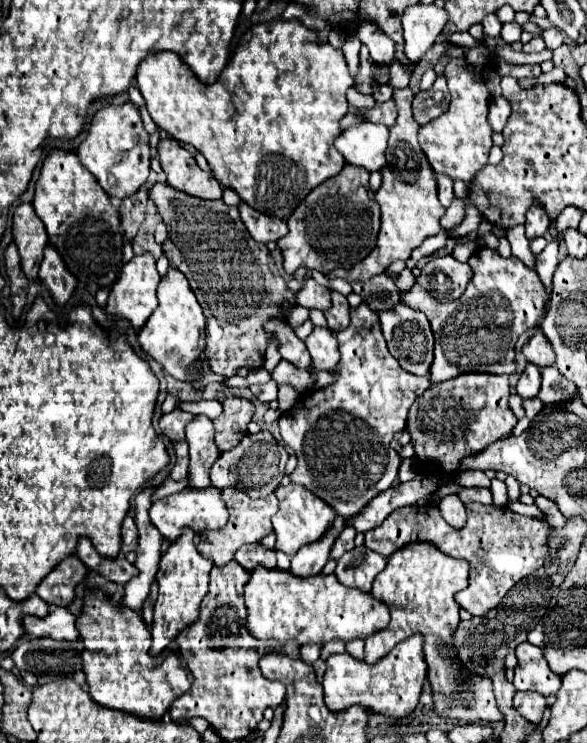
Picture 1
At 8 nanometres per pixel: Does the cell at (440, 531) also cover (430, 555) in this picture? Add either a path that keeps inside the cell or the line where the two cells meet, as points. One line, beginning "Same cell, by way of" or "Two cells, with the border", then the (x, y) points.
Two cells, with the border (405, 546), (412, 542), (428, 541), (433, 545), (439, 546), (439, 549), (442, 549), (446, 554), (459, 559)

